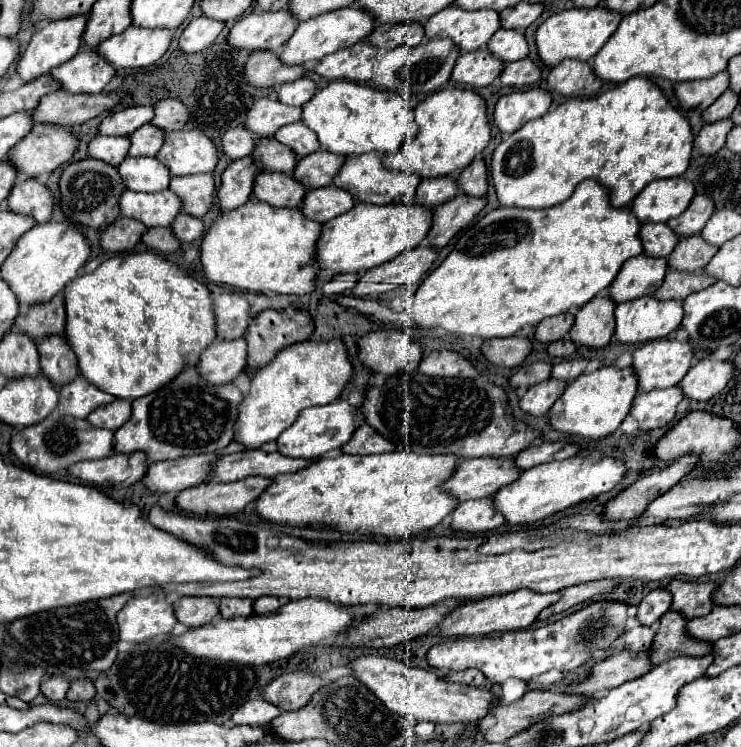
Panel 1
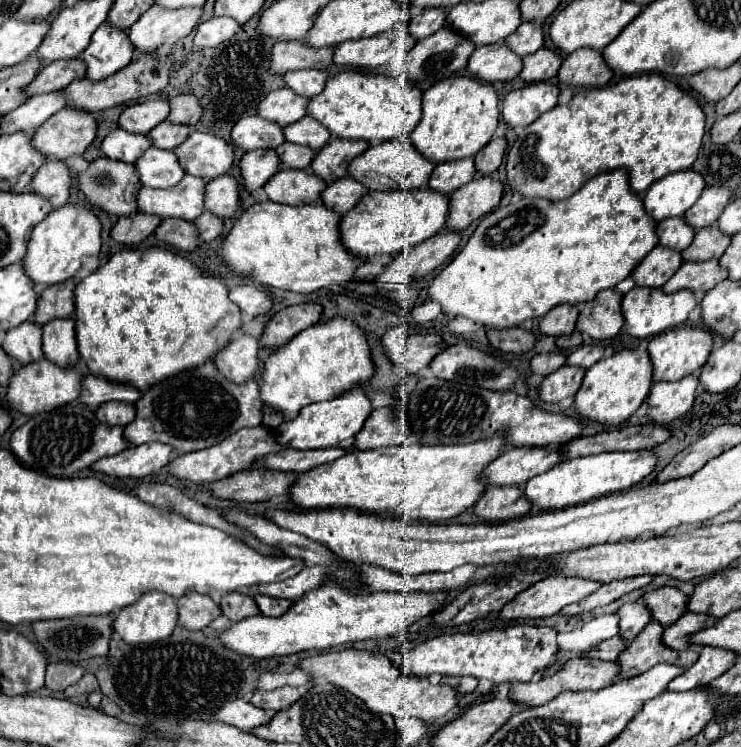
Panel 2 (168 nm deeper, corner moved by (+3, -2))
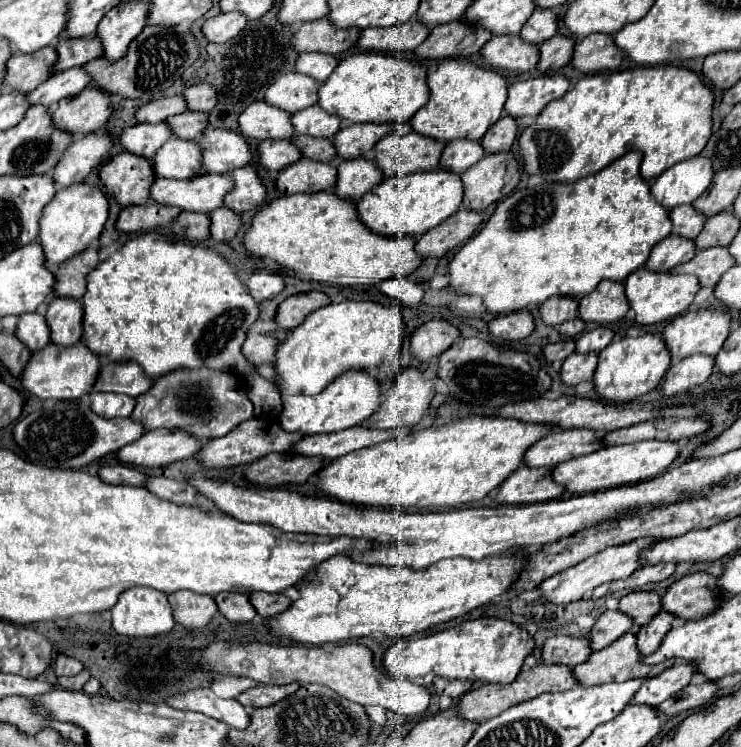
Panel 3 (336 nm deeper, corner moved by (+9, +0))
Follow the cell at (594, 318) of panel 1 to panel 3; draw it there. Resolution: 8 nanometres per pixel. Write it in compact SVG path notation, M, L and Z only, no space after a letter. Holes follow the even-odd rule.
M604 280L596 292L584 296L580 300L580 318L584 322L596 322L596 324L606 324L606 322L616 322L624 318L628 312L628 298L624 296L624 284L612 284L610 280Z

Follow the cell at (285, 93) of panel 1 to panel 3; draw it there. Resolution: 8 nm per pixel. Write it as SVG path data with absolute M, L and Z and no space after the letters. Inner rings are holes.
M304 52L304 54L300 54L300 58L296 62L296 72L304 72L304 74L324 82L334 72L336 66L338 66L336 56L328 56L328 54L320 54L320 52Z

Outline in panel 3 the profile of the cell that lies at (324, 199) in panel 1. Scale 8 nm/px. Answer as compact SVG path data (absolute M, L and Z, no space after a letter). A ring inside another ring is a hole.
M354 158L338 164L338 182L334 192L346 200L358 202L372 186L380 184L384 174L370 158Z

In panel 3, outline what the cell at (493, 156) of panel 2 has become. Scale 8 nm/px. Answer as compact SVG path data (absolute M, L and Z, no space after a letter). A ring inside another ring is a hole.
M502 116L482 138L482 146L486 152L508 152L516 140L516 118Z

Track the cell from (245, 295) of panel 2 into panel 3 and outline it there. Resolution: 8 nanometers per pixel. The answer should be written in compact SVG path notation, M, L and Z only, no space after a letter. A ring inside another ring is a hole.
M260 270L256 274L252 274L248 280L246 280L246 286L248 290L252 292L252 296L262 302L262 300L268 300L268 298L274 298L278 292L284 290L284 278L280 274L272 274L272 272L266 272L266 270Z

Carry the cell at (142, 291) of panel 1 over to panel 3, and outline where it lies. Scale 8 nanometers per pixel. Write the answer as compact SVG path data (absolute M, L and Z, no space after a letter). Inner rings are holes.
M156 232L138 234L88 274L88 290L82 304L84 342L98 356L116 362L136 360L150 378L160 378L176 368L210 368L254 378L252 394L258 396L252 398L254 416L276 418L280 414L282 400L276 384L264 380L240 350L246 340L246 332L258 320L258 302L236 276L236 268L216 250L172 240Z

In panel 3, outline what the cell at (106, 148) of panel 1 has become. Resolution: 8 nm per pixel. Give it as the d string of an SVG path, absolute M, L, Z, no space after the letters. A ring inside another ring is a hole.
M162 122L162 124L136 124L136 126L126 128L122 132L120 142L128 152L152 158L158 152L158 148L162 148L172 136L174 136L174 132L170 130L170 126L166 122Z

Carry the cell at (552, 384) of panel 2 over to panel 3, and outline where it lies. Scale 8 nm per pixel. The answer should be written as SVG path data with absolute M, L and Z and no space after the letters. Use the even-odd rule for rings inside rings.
M572 354L562 364L562 380L570 386L576 386L594 376L598 364L598 354Z

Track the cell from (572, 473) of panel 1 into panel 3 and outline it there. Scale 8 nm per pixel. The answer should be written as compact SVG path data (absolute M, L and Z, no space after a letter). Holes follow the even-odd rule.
M644 440L644 442L624 444L624 446L606 446L598 452L562 462L560 466L554 468L552 478L560 482L570 494L596 492L596 490L634 484L640 480L648 480L652 476L660 476L660 472L664 472L678 458L678 454L680 454L678 444L668 440Z

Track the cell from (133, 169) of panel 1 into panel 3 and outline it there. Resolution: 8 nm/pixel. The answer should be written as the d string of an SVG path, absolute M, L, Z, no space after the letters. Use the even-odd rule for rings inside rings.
M170 138L152 158L156 176L162 178L190 178L202 174L202 152L194 140Z

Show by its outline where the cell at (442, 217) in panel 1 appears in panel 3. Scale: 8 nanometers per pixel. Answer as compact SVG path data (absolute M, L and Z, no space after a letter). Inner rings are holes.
M512 152L486 154L472 168L468 168L464 178L464 202L462 208L486 210L490 204L502 200L504 186L506 196L520 182L520 162Z

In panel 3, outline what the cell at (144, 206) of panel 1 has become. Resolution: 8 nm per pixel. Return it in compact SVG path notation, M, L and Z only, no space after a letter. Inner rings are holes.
M202 174L188 180L156 178L152 184L154 202L190 212L212 212L224 206L228 192L232 192L232 178L224 174Z

